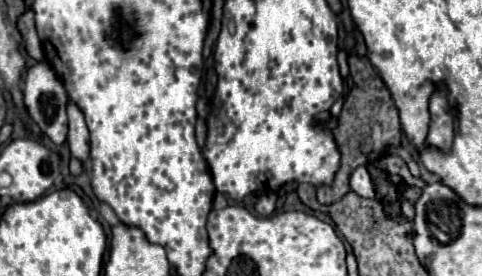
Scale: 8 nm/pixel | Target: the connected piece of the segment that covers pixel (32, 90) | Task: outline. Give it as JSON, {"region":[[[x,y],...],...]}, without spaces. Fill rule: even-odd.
{"region":[[[46,62],[28,68],[22,92],[26,112],[38,124],[42,134],[54,144],[64,144],[68,134],[68,94]]]}

